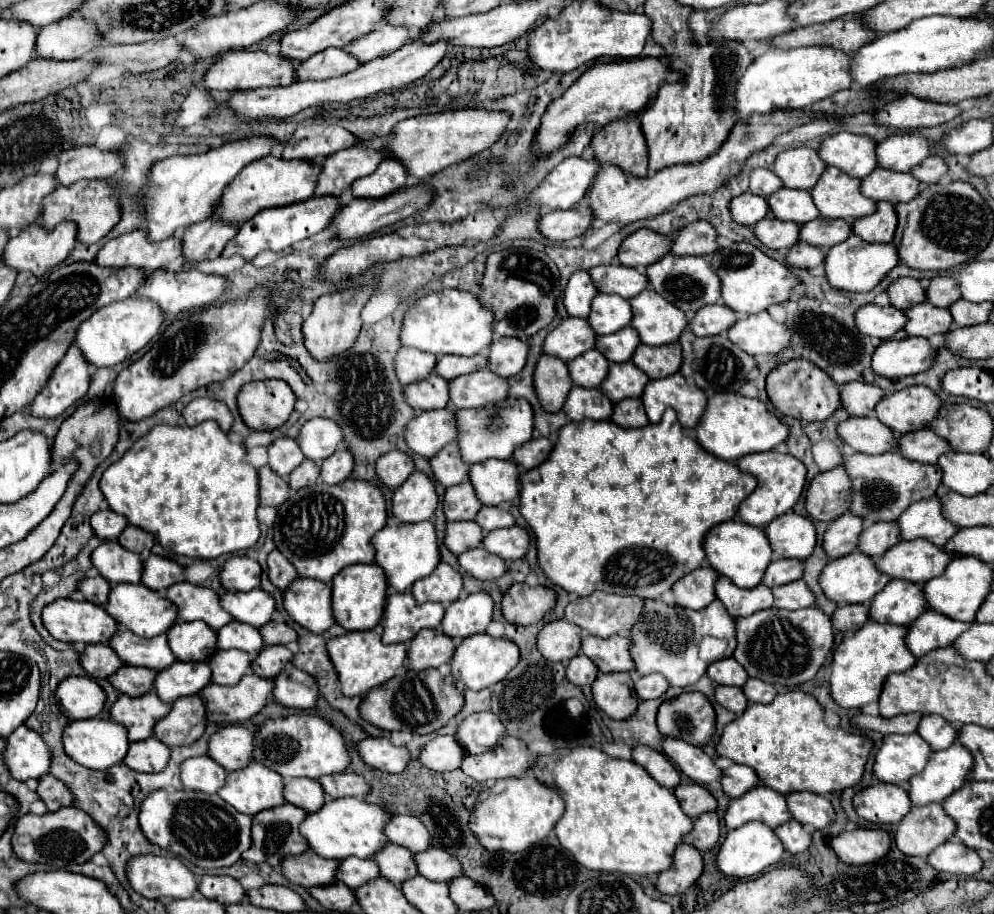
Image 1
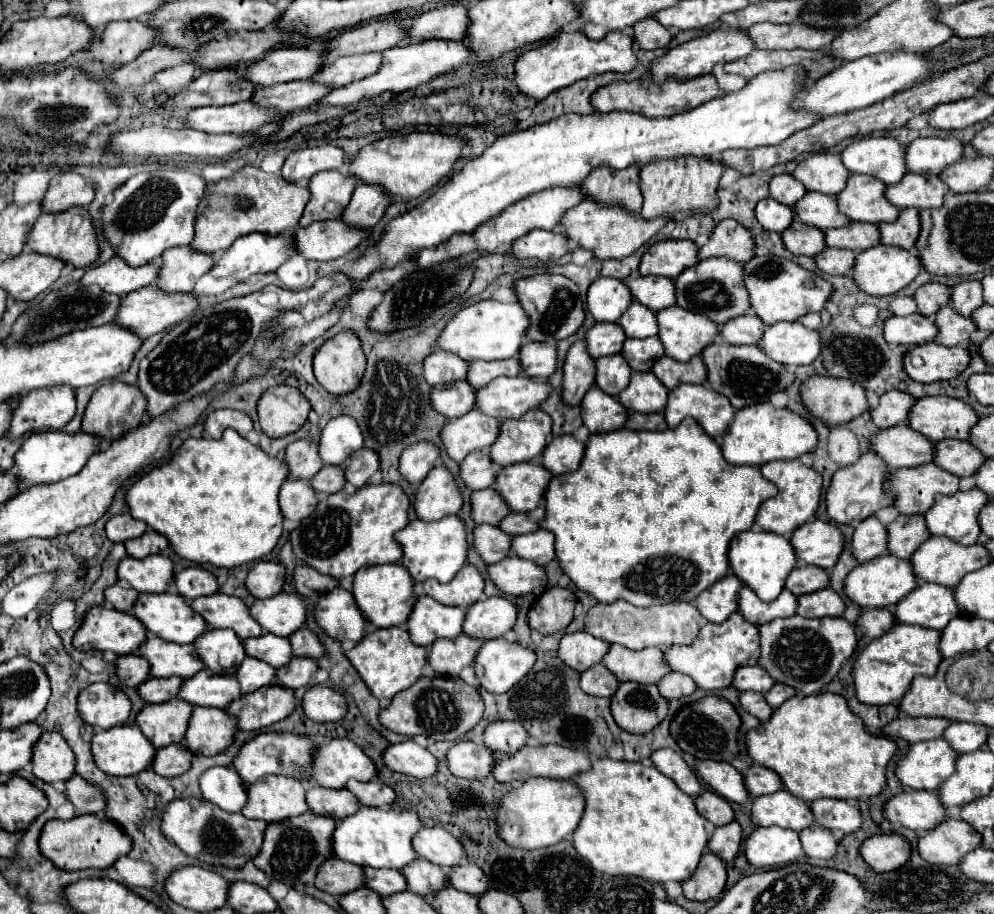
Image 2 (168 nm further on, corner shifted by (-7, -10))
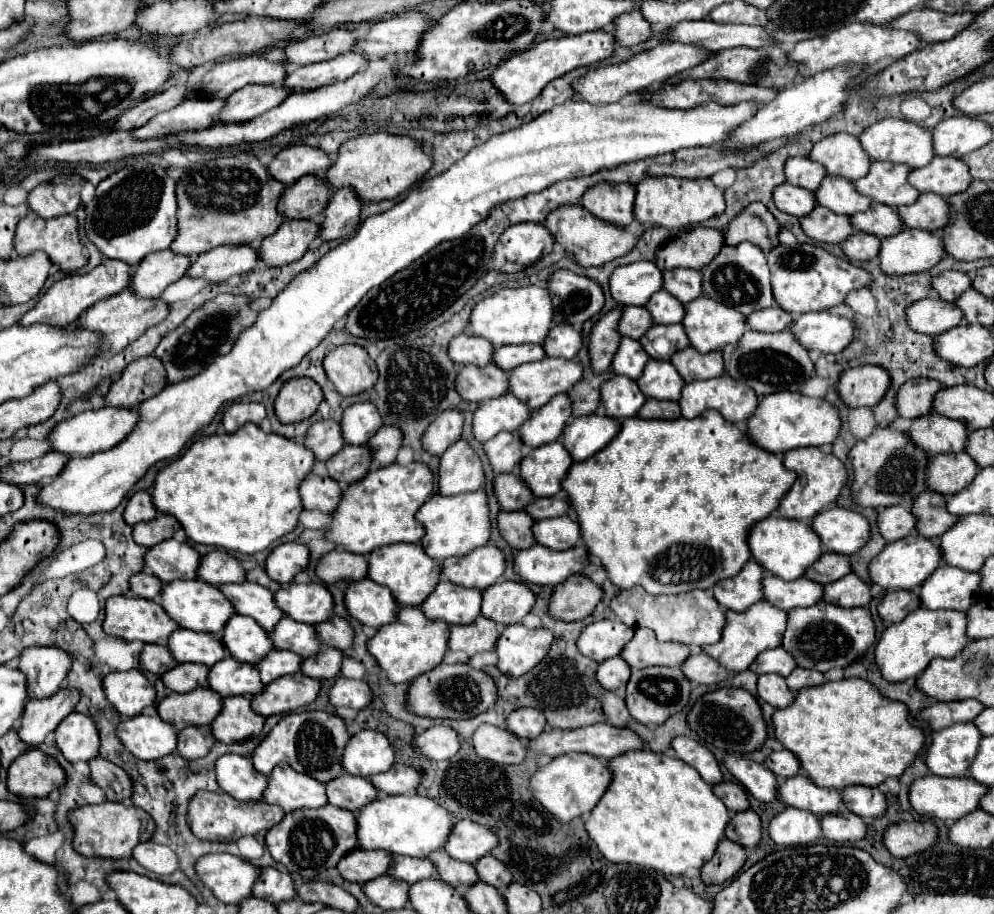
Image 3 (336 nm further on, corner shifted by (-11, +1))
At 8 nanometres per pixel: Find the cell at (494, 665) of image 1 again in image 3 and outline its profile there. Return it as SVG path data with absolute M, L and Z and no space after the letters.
M510 624L498 638L496 666L500 672L518 678L544 660L544 656L550 652L552 642L554 634L546 628L530 630L522 624Z

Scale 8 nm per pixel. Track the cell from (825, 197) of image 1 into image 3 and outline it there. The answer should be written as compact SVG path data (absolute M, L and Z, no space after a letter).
M872 162L870 172L864 178L858 178L854 184L860 194L866 194L886 206L898 208L904 204L914 204L920 196L920 192L908 182L910 170L912 168L906 164Z

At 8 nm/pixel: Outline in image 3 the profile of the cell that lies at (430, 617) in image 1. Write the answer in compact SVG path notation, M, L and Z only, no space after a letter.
M440 580L420 608L430 620L446 620L448 624L470 624L480 614L480 606L480 590L464 588L450 580Z

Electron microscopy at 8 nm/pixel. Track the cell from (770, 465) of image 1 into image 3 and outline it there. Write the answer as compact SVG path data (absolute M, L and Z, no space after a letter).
M820 448L790 450L784 454L784 466L788 470L796 472L798 478L796 478L794 486L790 488L790 492L786 492L784 498L780 500L778 514L782 518L792 518L798 522L812 522L818 512L822 512L828 504L836 502L836 498L840 496L840 492L848 480L846 466L834 454L826 454Z

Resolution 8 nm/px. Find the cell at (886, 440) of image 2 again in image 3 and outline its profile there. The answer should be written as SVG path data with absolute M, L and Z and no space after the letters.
M926 414L924 418L916 418L908 430L908 436L918 442L920 448L928 450L930 456L946 454L946 452L962 452L966 448L970 430L964 422L956 422L952 418L940 414Z

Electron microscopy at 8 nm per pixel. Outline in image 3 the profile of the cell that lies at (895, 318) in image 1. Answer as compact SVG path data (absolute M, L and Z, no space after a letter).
M926 298L926 300L914 302L912 306L908 306L906 314L908 314L908 324L916 332L924 332L930 336L942 334L958 326L964 318L962 310L956 304L944 302L940 298Z

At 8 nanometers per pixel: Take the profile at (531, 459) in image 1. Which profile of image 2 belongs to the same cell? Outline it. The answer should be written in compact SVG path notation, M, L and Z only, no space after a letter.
M572 435L554 437L552 443L540 455L540 465L548 469L552 475L562 475L574 471L584 455L584 445L578 443Z

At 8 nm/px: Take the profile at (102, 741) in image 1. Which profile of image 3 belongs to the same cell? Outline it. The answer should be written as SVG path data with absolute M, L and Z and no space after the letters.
M158 714L124 718L116 732L136 758L156 760L176 752L178 730L170 722L164 722Z

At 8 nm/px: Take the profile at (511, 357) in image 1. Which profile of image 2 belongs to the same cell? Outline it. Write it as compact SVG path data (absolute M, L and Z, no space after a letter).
M524 343L518 353L524 375L546 379L556 369L556 347L548 343Z

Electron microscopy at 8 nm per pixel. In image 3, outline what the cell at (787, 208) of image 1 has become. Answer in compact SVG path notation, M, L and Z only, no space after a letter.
M826 176L816 190L816 200L820 206L830 208L836 214L846 214L852 216L856 212L868 210L872 204L872 198L860 194L854 186L854 182L842 178L842 176Z

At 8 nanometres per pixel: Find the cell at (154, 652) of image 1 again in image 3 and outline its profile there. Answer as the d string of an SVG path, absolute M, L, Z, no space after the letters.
M182 628L168 638L168 648L172 650L178 662L198 662L206 666L214 666L216 662L230 656L230 652L218 636Z

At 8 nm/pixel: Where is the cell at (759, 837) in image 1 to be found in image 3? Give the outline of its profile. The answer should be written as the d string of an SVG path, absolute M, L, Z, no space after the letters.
M786 808L770 822L770 838L782 846L814 844L822 836L820 820L810 810Z

